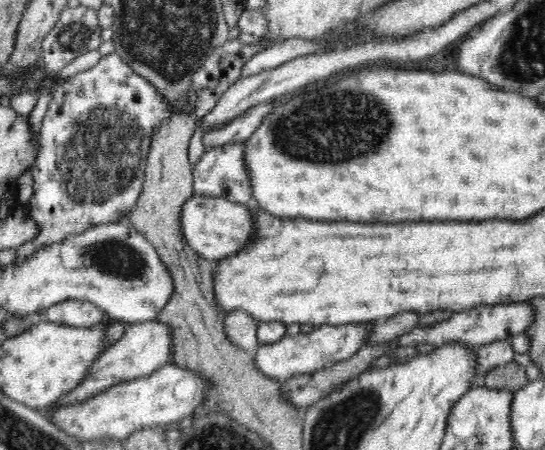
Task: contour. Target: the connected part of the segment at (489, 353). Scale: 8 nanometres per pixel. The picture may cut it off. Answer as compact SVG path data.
M500 340L479 346L474 351L476 381L481 383L481 378L494 367L502 366L513 361L515 351L509 344L509 340Z

